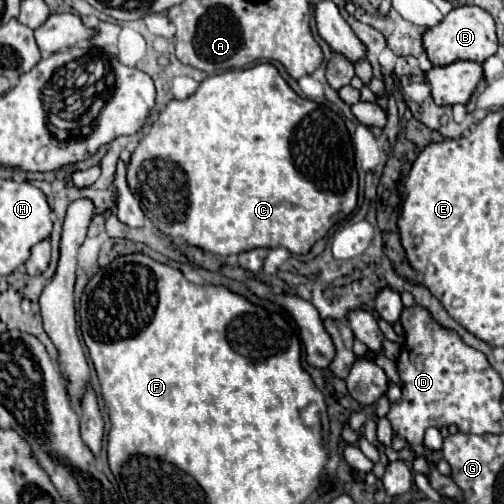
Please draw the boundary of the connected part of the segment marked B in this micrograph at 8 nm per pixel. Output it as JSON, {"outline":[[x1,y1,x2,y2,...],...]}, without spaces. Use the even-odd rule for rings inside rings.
{"outline":[[464,5,464,7,454,7,442,23,436,27,428,29,424,33,424,49,428,53,428,59,432,61,434,67,444,67,454,63,456,59,460,61,486,61,490,55,496,53,498,49,498,39,496,39,496,27,494,19,488,11,476,7,476,5]]}

